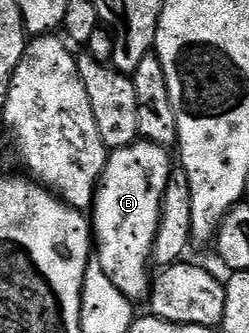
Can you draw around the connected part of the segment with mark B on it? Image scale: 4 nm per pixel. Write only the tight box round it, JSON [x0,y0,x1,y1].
[92,139,172,302]

